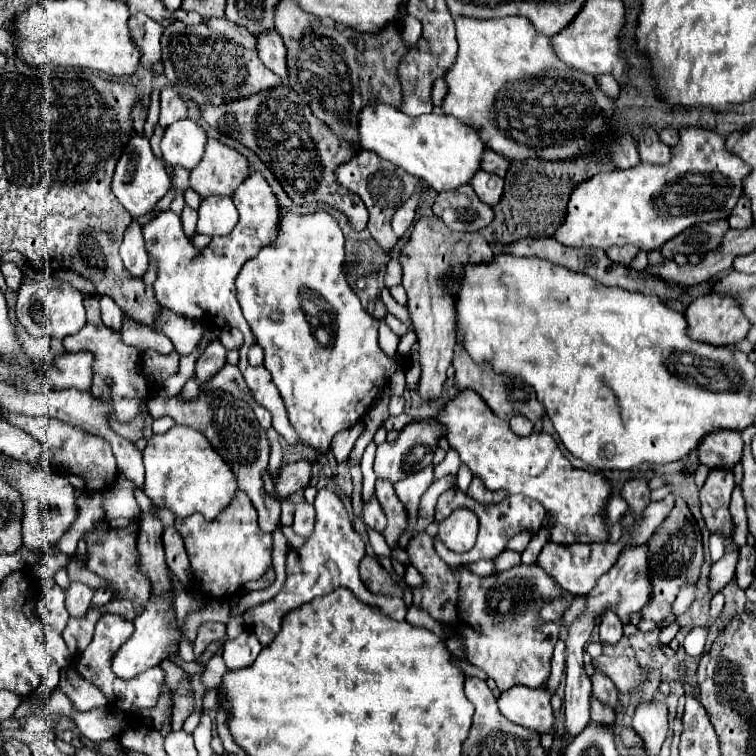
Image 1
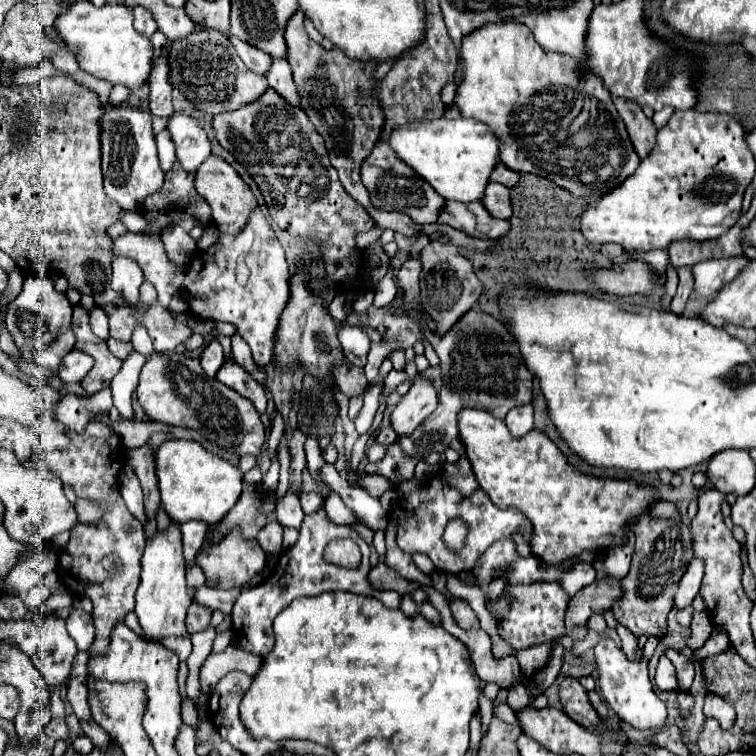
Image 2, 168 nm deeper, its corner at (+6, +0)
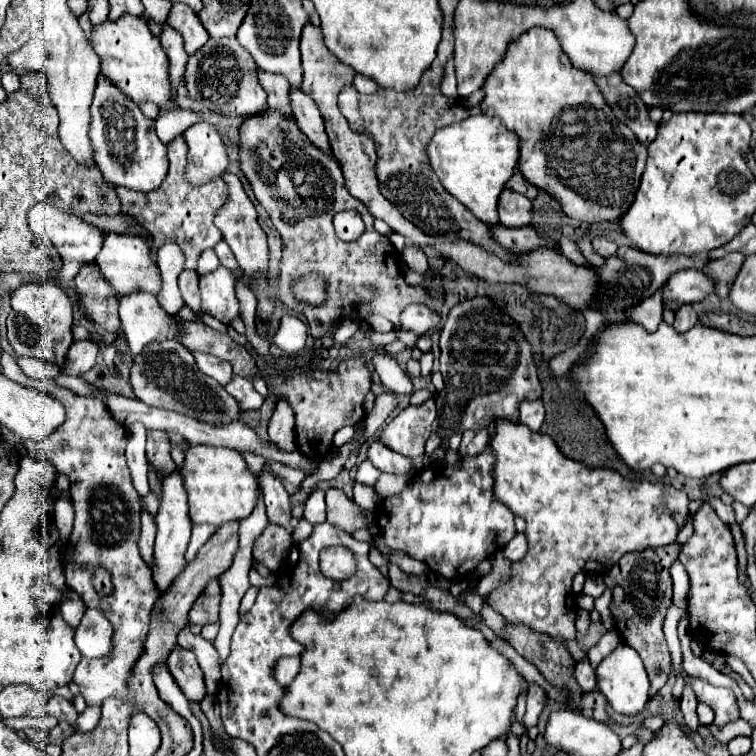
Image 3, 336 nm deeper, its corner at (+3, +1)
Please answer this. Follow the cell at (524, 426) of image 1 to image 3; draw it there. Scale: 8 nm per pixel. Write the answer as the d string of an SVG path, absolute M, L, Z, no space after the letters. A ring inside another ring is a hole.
M526 400L520 404L520 424L528 426L532 432L538 432L542 422L544 422L542 400Z

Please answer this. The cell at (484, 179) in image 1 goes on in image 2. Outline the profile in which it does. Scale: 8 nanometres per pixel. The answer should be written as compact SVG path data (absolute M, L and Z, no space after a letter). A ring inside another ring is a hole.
M489 183L485 189L485 197L481 199L485 209L497 217L507 219L511 217L511 203L509 203L509 189L501 183Z

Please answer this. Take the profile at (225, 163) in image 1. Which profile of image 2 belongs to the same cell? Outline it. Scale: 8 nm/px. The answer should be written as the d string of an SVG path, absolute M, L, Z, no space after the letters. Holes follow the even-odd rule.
M211 155L207 157L201 167L195 173L195 189L201 197L205 197L205 201L209 203L211 211L213 211L213 221L217 225L217 229L221 233L237 233L245 227L249 211L255 207L255 195L249 189L249 185L241 179L241 175L221 157Z

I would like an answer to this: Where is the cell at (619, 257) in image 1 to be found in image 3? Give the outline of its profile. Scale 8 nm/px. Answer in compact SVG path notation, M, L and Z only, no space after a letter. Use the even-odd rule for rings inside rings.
M594 238L594 240L592 240L592 246L594 246L594 252L598 252L598 254L604 256L604 258L614 256L616 250L618 250L616 242L612 242L612 240L608 240L608 238Z

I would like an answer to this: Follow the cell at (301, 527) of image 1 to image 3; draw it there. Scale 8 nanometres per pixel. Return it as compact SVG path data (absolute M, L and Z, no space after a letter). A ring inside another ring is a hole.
M268 470L258 472L258 480L260 480L260 490L264 496L268 520L272 524L280 524L280 526L288 528L288 524L292 520L292 510L288 504L290 496L284 490L282 480L274 472L268 472Z

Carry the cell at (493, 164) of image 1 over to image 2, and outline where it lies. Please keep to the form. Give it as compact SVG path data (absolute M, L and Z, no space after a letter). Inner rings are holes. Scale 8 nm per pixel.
M497 163L493 173L491 173L491 181L497 181L497 183L507 185L507 187L513 187L519 181L519 173L507 169L503 163Z

